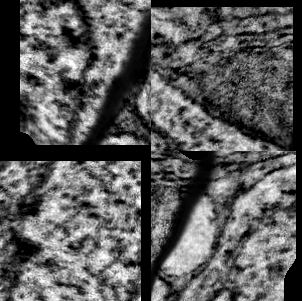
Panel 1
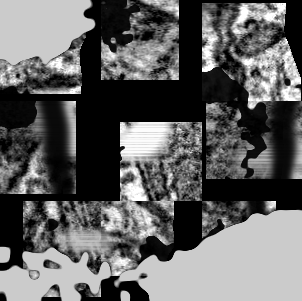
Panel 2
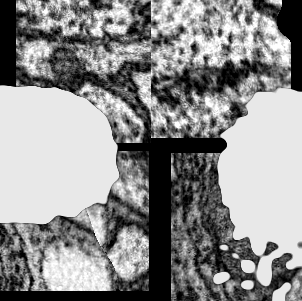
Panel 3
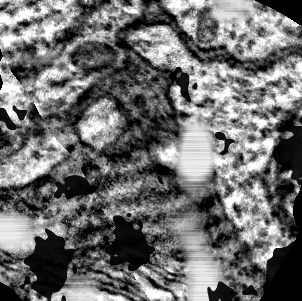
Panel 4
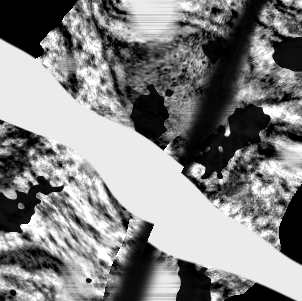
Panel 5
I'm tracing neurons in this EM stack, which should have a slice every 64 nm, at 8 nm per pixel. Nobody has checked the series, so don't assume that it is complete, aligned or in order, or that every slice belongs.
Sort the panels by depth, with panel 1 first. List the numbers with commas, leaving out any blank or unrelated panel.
1, 3, 5, 2, 4

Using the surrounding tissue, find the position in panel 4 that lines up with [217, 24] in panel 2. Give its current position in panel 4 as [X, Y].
[177, 32]

